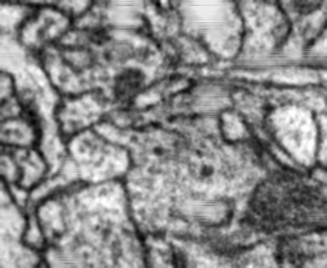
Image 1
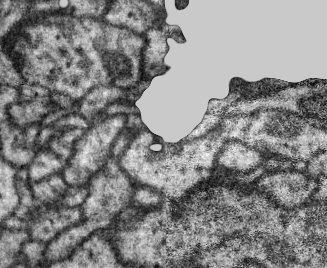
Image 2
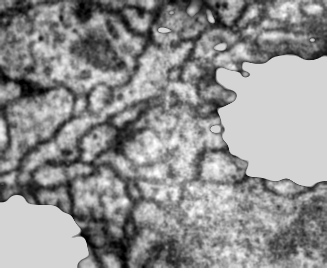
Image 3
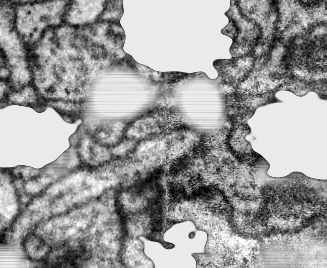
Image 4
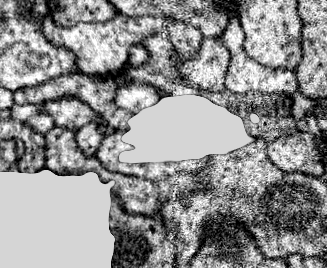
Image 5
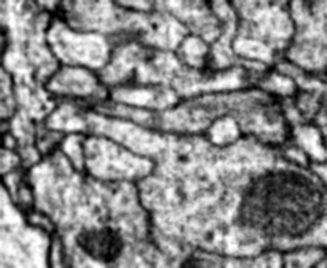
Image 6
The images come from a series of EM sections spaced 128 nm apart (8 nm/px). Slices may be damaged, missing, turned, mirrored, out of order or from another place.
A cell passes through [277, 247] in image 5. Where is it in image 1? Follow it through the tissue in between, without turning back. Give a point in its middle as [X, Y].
[270, 202]

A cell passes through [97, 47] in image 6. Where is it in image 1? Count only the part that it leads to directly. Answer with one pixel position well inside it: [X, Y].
[81, 59]

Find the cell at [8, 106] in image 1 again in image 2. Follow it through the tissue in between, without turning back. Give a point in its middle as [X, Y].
[29, 92]

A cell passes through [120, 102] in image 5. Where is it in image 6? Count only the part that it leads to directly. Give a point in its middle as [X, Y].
[158, 97]

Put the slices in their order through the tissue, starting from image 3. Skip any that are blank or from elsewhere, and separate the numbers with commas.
3, 2, 4, 1, 6, 5

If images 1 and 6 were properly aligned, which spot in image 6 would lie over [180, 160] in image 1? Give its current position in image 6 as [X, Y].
[174, 160]

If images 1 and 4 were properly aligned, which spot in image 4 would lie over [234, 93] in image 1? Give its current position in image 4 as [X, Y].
[239, 99]

